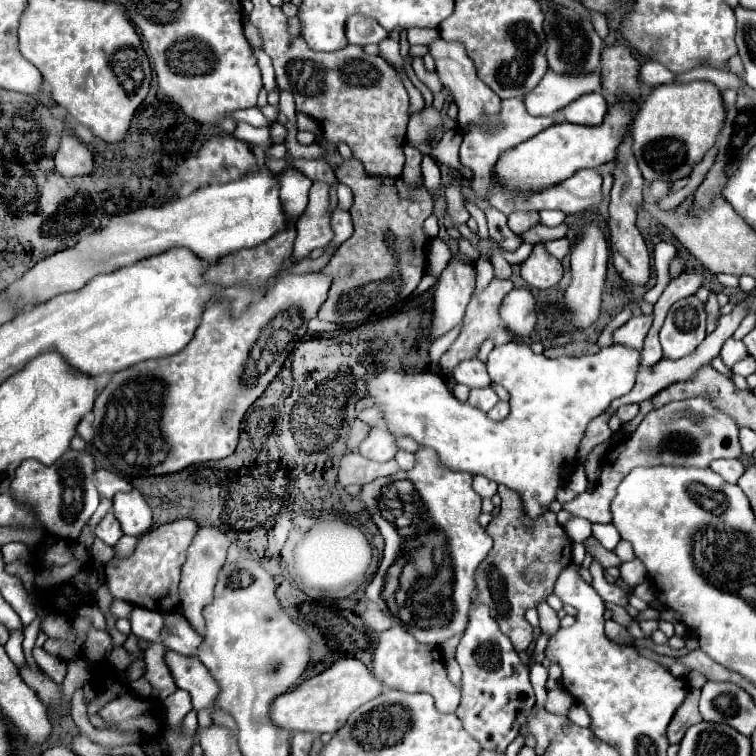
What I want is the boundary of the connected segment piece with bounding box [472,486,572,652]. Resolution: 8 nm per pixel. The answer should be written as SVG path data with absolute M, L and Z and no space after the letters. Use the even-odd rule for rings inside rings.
M498 486L498 494L502 498L500 514L486 526L486 534L494 540L494 546L476 570L476 594L472 602L486 604L492 618L500 624L500 630L512 640L516 652L522 652L528 650L534 640L532 626L524 618L524 612L536 608L538 602L546 602L552 594L556 578L572 562L572 540L556 522L554 512L532 520L522 512L516 492Z

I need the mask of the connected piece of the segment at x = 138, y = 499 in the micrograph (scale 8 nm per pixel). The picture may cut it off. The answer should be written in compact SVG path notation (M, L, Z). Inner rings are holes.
M138 490L114 496L114 516L128 536L142 536L152 526L152 508Z

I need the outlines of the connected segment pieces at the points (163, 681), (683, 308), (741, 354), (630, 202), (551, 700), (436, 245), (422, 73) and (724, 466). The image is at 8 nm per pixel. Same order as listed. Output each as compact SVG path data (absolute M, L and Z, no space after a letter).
M152 644L146 652L144 652L144 662L146 662L146 674L144 678L150 680L150 684L154 686L154 698L164 700L166 696L176 692L176 684L174 678L166 666L166 660L162 658L162 654L166 654L166 646L162 644Z
M682 298L670 310L660 330L660 346L664 358L680 360L692 354L706 338L704 304L696 298Z
M730 338L730 340L722 346L722 350L720 350L720 358L722 358L722 362L724 362L728 368L732 368L736 362L740 362L740 360L746 358L746 356L748 356L746 346L744 346L740 340L734 340L734 338Z
M632 132L624 134L624 140L618 146L616 158L612 162L612 176L614 176L614 186L610 190L610 220L608 220L608 228L610 228L610 244L612 244L612 260L614 266L618 270L618 274L634 284L646 284L648 276L650 276L650 264L648 264L648 250L644 244L642 234L636 228L636 210L642 204L642 192L644 192L644 180L642 174L634 162L634 154L632 154Z
M554 688L548 692L548 702L546 702L546 710L554 712L554 714L562 714L562 716L568 716L568 710L570 706L574 704L574 698L562 690L562 688Z
M434 238L430 244L430 250L428 250L428 268L426 270L430 270L432 274L438 276L446 268L450 256L452 256L452 252L450 252L448 244L440 238Z
M412 58L412 68L414 68L416 76L430 88L432 94L436 94L436 92L442 90L442 84L440 84L436 72L426 72L426 68L424 68L424 64L422 64L422 58Z
M714 460L710 468L730 484L736 484L738 478L744 474L744 466L740 460Z

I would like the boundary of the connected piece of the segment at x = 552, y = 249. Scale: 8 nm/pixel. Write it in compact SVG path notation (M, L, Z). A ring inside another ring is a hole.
M562 238L562 240L550 240L550 242L544 242L544 246L546 246L546 250L548 250L552 256L556 256L558 260L562 260L562 258L568 254L568 250L570 250L568 238Z

